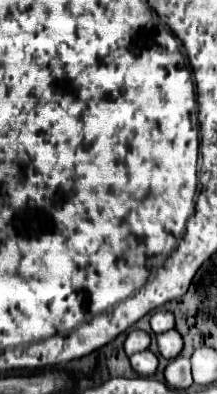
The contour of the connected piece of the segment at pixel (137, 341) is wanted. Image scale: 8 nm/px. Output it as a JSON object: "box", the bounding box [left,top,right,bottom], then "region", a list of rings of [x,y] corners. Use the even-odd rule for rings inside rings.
{"box":[124,329,150,355],"region":[[[132,329],[124,341],[124,349],[128,355],[148,349],[148,345],[150,345],[150,335],[146,331],[140,331],[140,329]]]}

